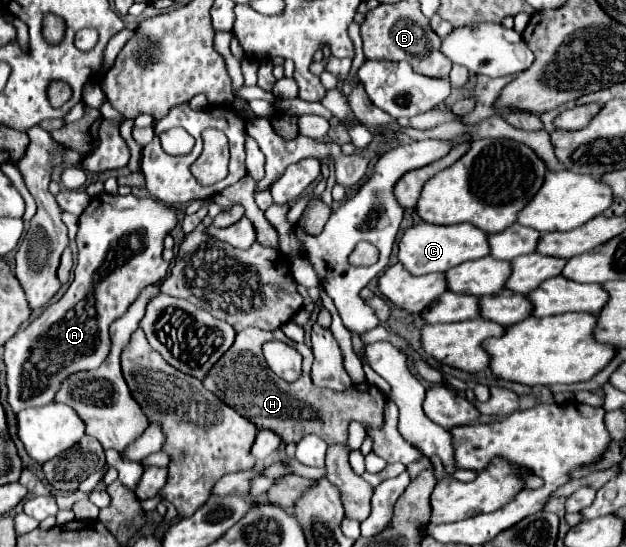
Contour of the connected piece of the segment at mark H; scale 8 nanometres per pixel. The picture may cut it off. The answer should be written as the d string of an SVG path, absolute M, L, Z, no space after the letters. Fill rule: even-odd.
M245 328L243 332L237 334L235 344L221 356L217 366L209 372L209 378L205 378L203 386L213 392L219 400L223 400L227 406L231 406L237 414L247 418L257 426L257 430L271 430L275 432L283 444L297 444L303 436L307 434L317 434L323 438L329 446L331 444L343 444L347 446L347 426L351 420L361 422L363 426L371 424L375 428L383 426L383 406L385 406L385 396L381 394L379 388L363 382L357 386L351 386L349 390L343 392L333 392L333 390L321 390L313 386L309 378L313 354L307 344L297 344L289 340L281 328L273 332L257 330L257 328ZM267 340L281 340L289 346L295 346L301 356L303 356L303 376L289 384L281 380L277 374L269 370L265 364L265 358L261 354L261 344Z

